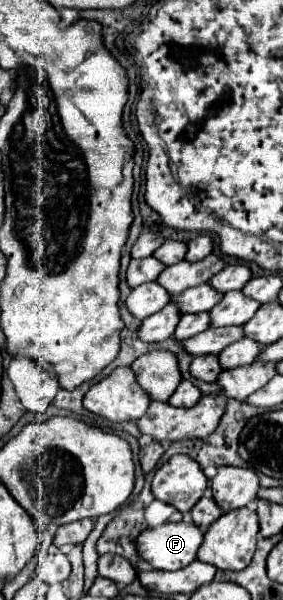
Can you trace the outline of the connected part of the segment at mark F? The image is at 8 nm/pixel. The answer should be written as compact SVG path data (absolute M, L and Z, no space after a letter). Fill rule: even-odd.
M164 523L138 535L136 545L146 563L154 569L176 571L190 565L204 541L204 533L194 523Z

